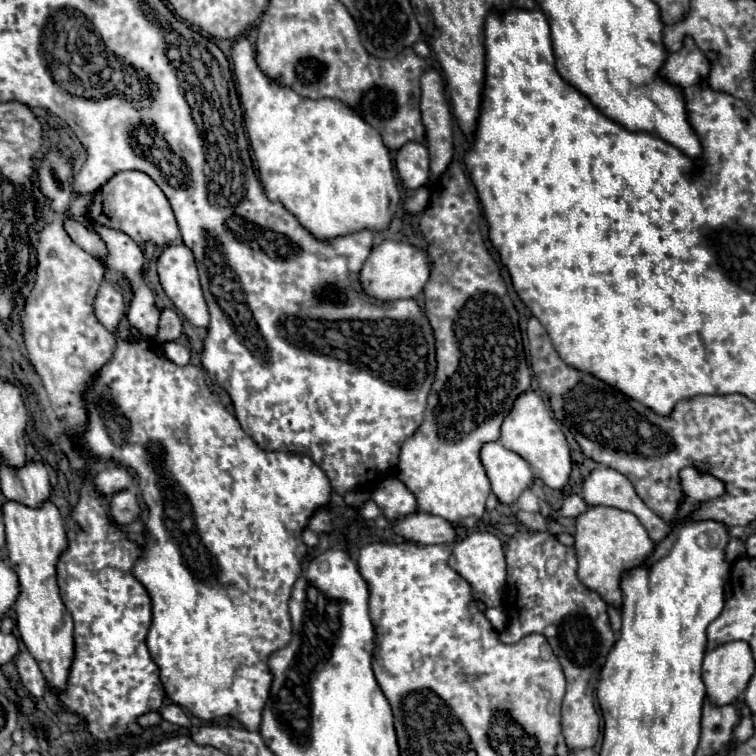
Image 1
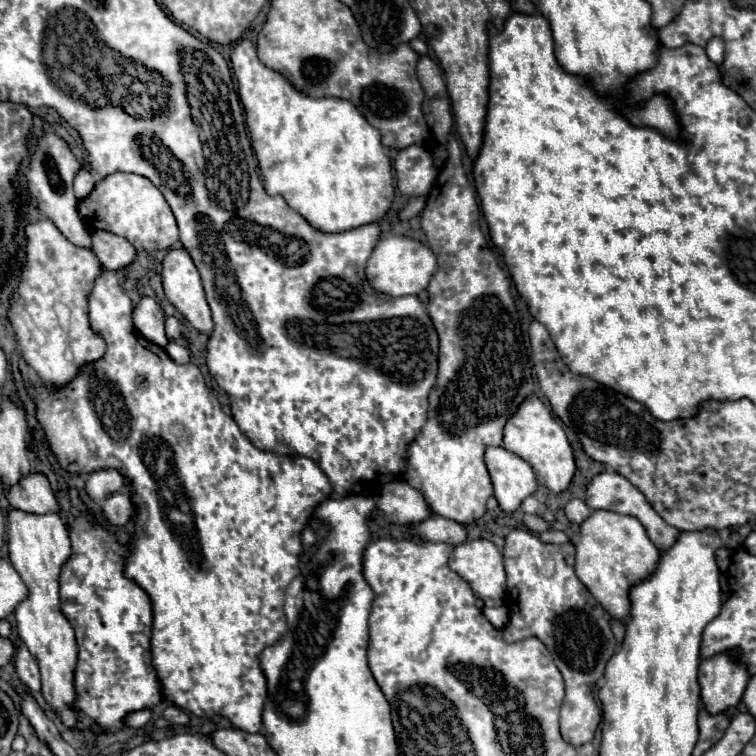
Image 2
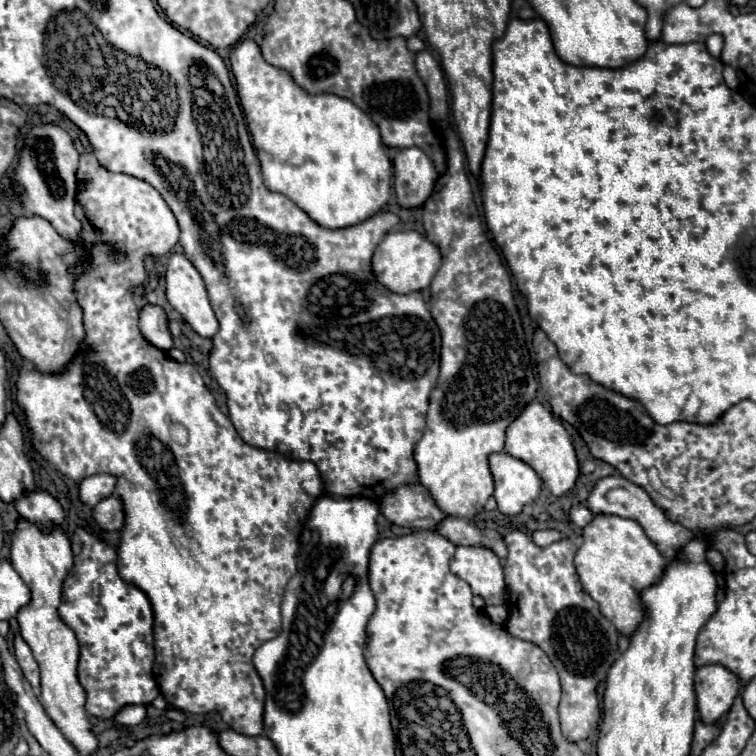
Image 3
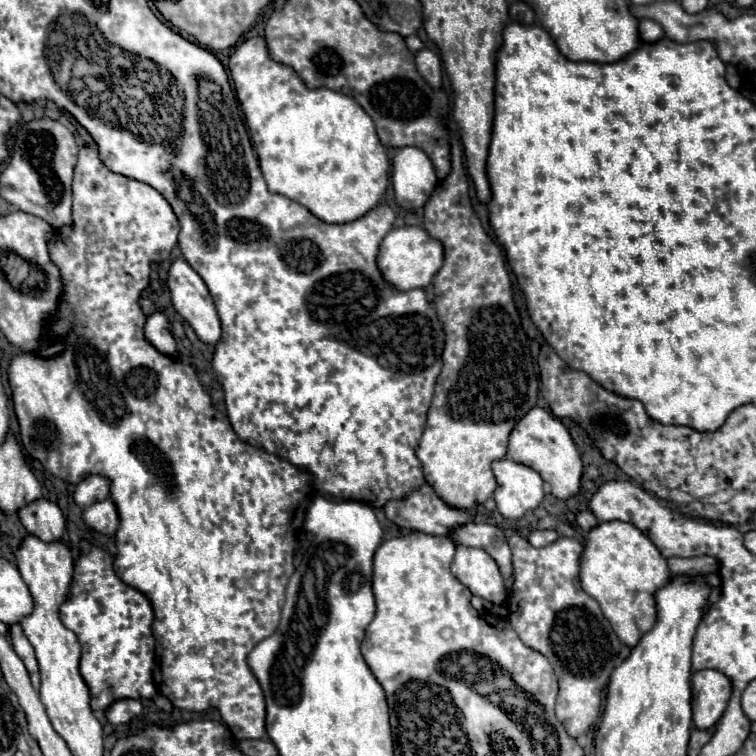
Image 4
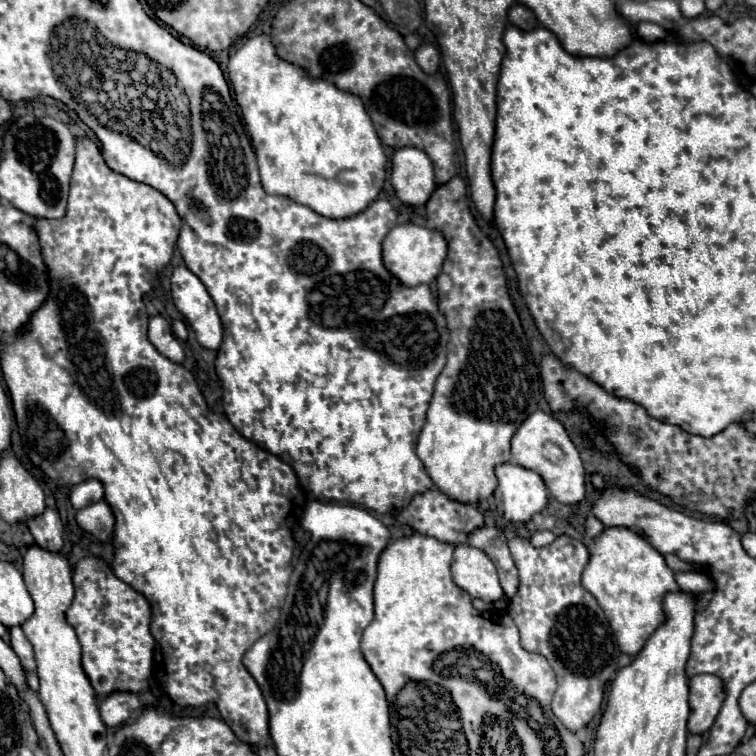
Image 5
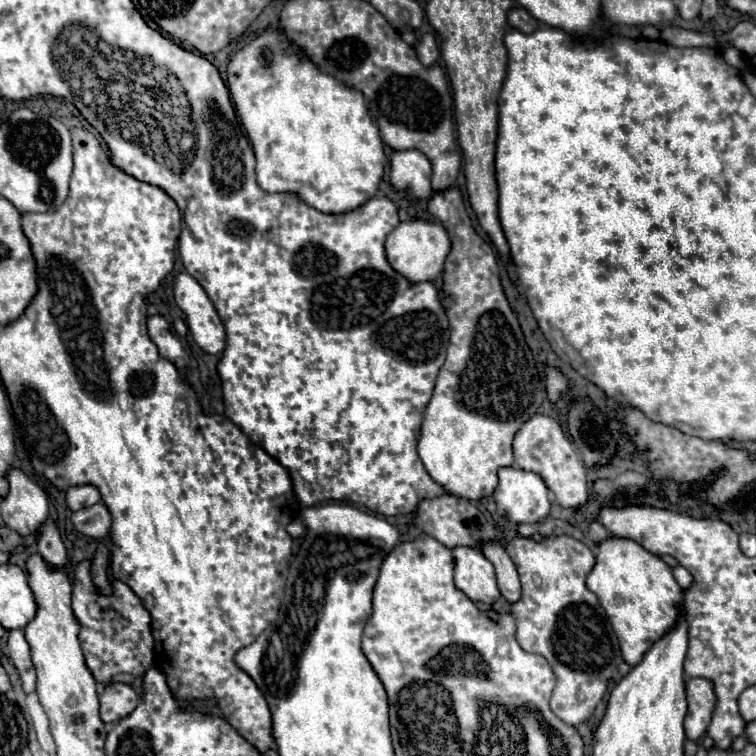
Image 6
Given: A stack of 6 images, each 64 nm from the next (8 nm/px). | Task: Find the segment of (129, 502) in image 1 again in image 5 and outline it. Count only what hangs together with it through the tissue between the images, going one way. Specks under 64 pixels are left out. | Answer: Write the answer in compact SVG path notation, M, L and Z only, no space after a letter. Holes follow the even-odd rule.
M102 500L96 504L90 504L88 508L82 508L76 512L76 522L82 530L94 534L100 540L106 540L114 532L114 514L110 506Z

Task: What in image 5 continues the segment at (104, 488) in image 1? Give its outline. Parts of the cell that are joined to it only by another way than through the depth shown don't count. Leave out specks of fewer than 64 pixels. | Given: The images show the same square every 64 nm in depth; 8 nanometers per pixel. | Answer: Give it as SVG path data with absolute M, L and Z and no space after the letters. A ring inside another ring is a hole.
M86 480L70 488L70 504L74 506L74 510L100 502L102 498L104 498L104 488L98 480Z

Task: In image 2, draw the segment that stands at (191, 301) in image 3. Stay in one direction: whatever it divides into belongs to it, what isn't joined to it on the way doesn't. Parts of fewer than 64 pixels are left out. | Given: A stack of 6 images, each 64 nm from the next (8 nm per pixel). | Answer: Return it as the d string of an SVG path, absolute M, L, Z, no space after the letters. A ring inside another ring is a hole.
M184 248L170 250L164 258L164 292L170 304L198 330L210 334L214 328L212 312L206 302L198 268Z

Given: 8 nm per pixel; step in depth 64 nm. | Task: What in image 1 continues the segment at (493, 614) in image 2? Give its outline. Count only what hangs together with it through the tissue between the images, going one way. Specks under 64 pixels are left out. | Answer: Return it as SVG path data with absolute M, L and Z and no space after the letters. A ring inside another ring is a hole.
M488 608L484 614L486 614L486 618L492 622L492 626L494 626L498 632L502 632L502 630L506 628L506 624L508 624L508 614L506 614L504 608Z

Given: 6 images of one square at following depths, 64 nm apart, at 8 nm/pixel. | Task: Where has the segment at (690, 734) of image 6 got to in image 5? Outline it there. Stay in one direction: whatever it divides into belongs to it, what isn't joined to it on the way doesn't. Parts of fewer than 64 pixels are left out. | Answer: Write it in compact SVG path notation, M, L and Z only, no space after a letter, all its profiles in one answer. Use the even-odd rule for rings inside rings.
M698 674L690 678L690 716L688 732L704 734L714 724L724 702L724 684L712 674Z

